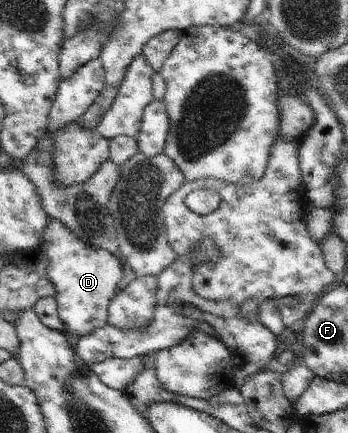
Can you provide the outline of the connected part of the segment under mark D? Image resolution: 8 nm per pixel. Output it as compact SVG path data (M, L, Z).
M49 218L39 239L39 248L49 257L47 276L54 284L53 296L57 301L57 316L63 321L63 333L83 338L104 327L108 306L123 276L124 261L108 250L83 242L56 218Z

